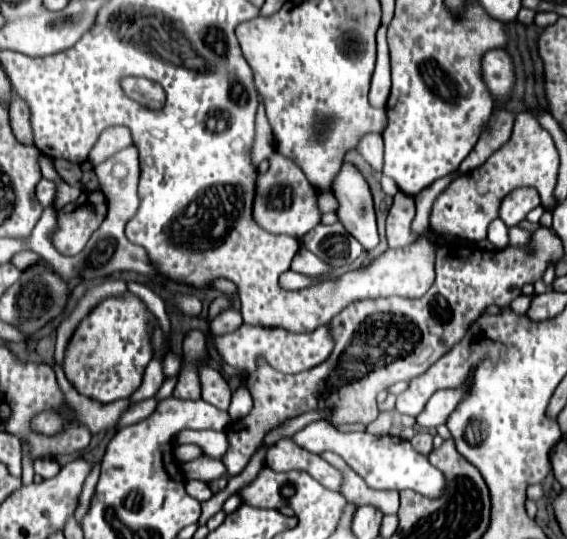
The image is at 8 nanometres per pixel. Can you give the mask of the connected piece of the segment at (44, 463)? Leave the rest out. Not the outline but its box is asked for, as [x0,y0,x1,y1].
[34,458,60,478]

